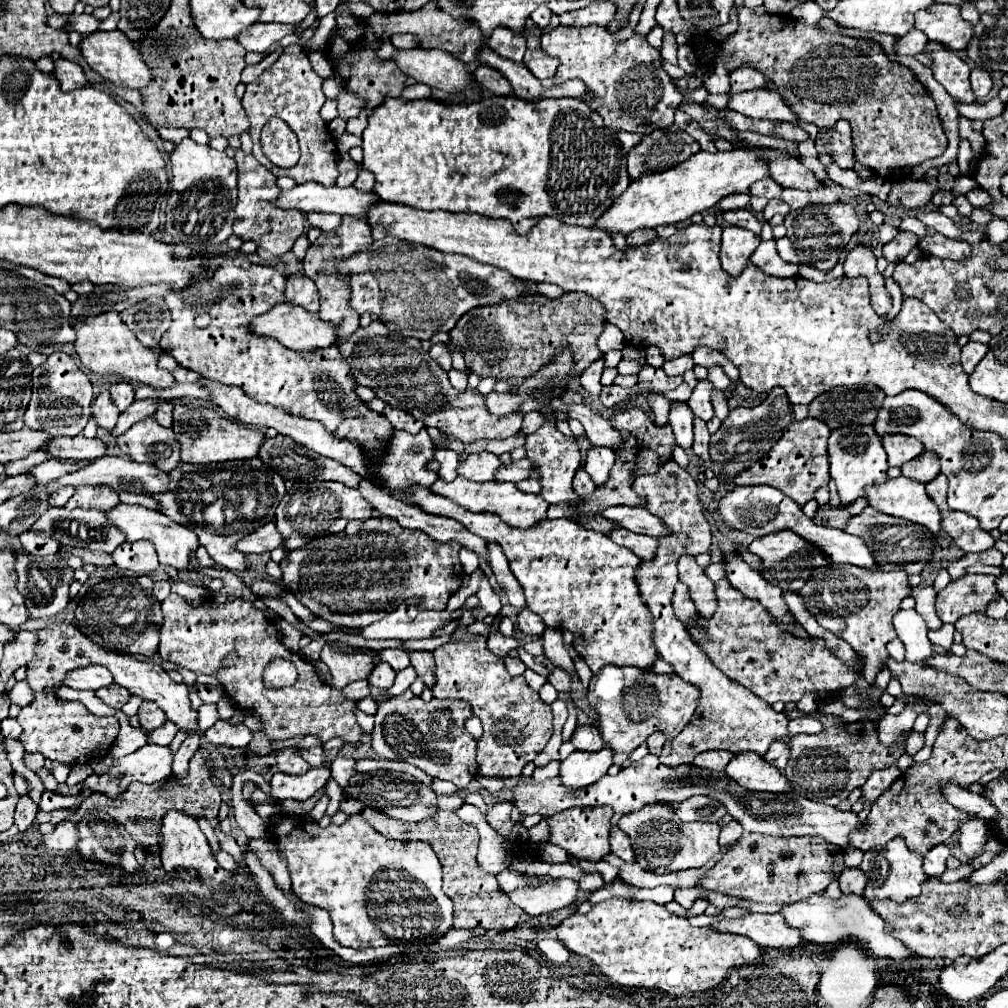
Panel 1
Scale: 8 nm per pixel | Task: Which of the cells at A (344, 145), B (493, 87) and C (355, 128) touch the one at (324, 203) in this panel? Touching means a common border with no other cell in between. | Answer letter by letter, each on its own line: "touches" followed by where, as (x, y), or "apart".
A: apart
B: apart
C: apart

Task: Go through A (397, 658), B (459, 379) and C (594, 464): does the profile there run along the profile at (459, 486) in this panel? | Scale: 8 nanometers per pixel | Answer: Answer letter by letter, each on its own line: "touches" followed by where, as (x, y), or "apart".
A: apart
B: apart
C: apart

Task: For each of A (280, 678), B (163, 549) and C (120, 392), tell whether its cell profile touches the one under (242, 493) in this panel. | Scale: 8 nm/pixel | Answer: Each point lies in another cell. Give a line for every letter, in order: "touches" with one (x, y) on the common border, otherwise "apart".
A: apart
B: touches (173, 520)
C: apart

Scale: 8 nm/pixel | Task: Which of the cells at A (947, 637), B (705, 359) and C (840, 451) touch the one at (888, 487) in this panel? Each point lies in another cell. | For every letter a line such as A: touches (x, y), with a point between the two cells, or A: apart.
A: apart
B: apart
C: touches (873, 484)

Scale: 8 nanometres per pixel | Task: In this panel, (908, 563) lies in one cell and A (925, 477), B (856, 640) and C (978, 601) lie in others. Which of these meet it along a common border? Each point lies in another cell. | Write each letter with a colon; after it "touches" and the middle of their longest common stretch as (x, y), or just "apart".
A: apart
B: touches (894, 570)
C: apart

